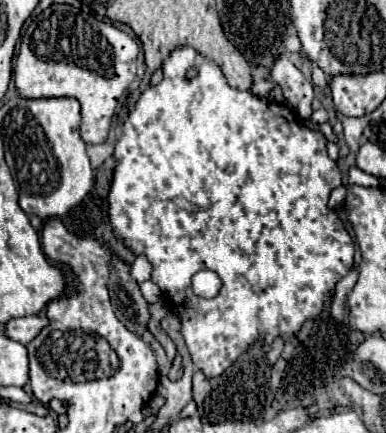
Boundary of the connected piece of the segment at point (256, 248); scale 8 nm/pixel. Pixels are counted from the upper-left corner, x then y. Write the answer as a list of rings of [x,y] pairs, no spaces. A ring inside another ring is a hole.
[[[177,47],[175,51],[171,51],[167,61],[163,61],[161,83],[157,83],[155,87],[147,87],[141,93],[135,109],[129,113],[127,121],[123,123],[123,135],[115,143],[113,155],[115,155],[117,163],[113,167],[113,179],[111,179],[111,187],[109,187],[109,195],[107,195],[109,221],[113,227],[113,233],[119,241],[125,243],[125,247],[133,255],[137,255],[137,257],[145,255],[147,261],[151,263],[151,267],[153,267],[151,281],[161,289],[163,297],[171,303],[171,309],[177,313],[177,317],[181,321],[181,335],[187,343],[191,361],[193,361],[195,369],[201,371],[205,377],[223,375],[225,369],[229,369],[243,355],[243,349],[249,349],[251,345],[255,345],[255,341],[259,341],[263,345],[263,351],[269,353],[269,349],[277,337],[283,337],[285,341],[289,341],[295,333],[299,333],[299,329],[303,327],[305,321],[313,321],[323,311],[329,311],[329,307],[333,303],[333,295],[335,295],[335,285],[351,271],[353,253],[355,253],[353,239],[347,233],[345,225],[341,223],[341,219],[337,217],[335,211],[327,209],[327,201],[329,201],[331,191],[341,187],[343,179],[341,179],[341,171],[339,171],[337,163],[331,161],[327,155],[325,135],[321,131],[311,131],[309,127],[305,127],[289,107],[277,105],[273,101],[263,101],[257,95],[253,95],[251,91],[239,91],[239,89],[231,87],[227,83],[227,79],[223,77],[223,71],[219,69],[217,63],[199,55],[195,49]],[[191,67],[197,69],[197,75],[193,79],[187,79],[187,71]],[[203,269],[215,271],[223,281],[221,291],[211,299],[197,297],[191,287],[193,275]]]

